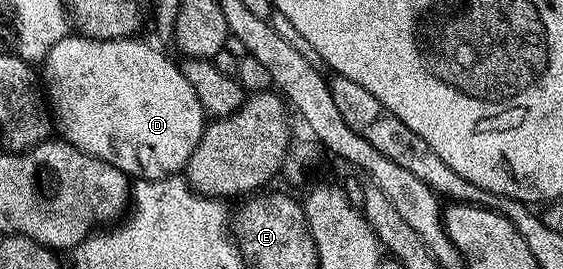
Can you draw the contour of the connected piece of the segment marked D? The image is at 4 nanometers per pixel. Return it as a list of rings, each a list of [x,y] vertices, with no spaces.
[[[70,33],[63,37],[47,53],[42,62],[42,85],[45,90],[46,100],[49,104],[49,112],[53,117],[53,126],[55,132],[72,146],[78,147],[79,150],[86,151],[112,166],[118,167],[129,176],[137,180],[156,180],[162,177],[175,176],[179,174],[188,164],[190,155],[193,154],[194,148],[198,145],[204,133],[204,127],[207,125],[208,116],[204,112],[202,103],[198,100],[198,95],[194,92],[194,87],[190,86],[190,81],[186,79],[181,71],[179,64],[174,60],[166,57],[156,48],[148,45],[144,41],[138,41],[139,38],[120,38],[118,40],[91,40],[88,37],[76,33]]]

